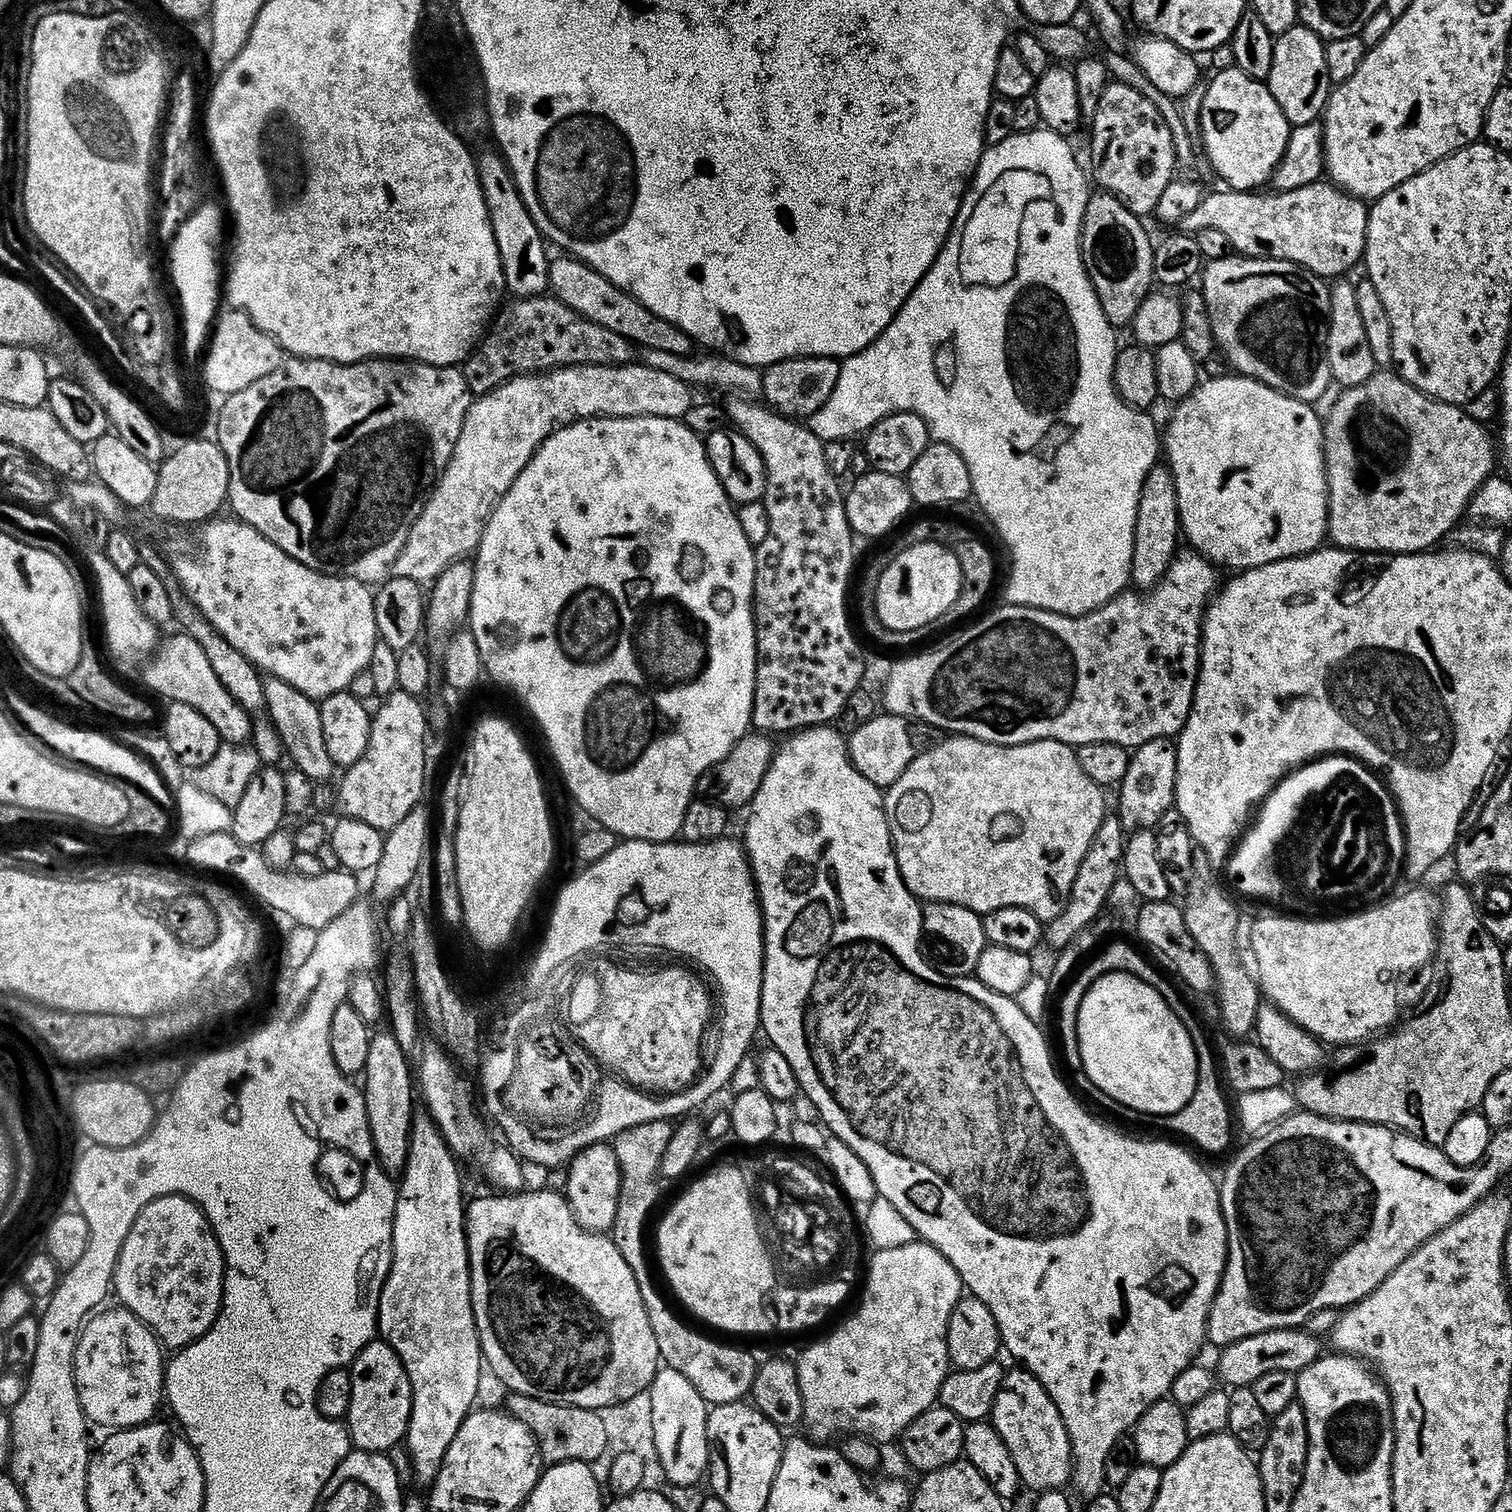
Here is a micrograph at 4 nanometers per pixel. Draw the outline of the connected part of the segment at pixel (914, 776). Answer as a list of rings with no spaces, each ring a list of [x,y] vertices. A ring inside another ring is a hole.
[[[953,735],[951,738],[945,738],[941,744],[936,744],[927,752],[923,752],[921,756],[910,766],[910,770],[906,770],[906,774],[902,774],[902,778],[898,778],[898,782],[894,782],[894,786],[887,789],[884,798],[884,813],[888,816],[888,825],[892,831],[892,845],[896,851],[898,858],[898,866],[902,878],[906,882],[908,889],[912,891],[912,895],[921,902],[928,904],[953,904],[954,906],[966,906],[966,910],[974,910],[981,914],[987,914],[994,910],[1006,910],[1007,908],[1021,908],[1022,910],[1030,910],[1030,914],[1037,916],[1042,922],[1047,922],[1058,918],[1058,914],[1062,914],[1062,910],[1066,906],[1066,902],[1070,898],[1070,890],[1074,890],[1074,878],[1078,878],[1078,869],[1082,867],[1082,858],[1086,858],[1086,850],[1090,850],[1090,842],[1094,842],[1094,834],[1098,834],[1098,826],[1102,826],[1105,816],[1109,815],[1110,808],[1104,801],[1106,796],[1105,789],[1100,788],[1086,775],[1086,770],[1082,770],[1082,762],[1078,762],[1076,757],[1076,748],[1071,744],[1063,744],[1062,742],[1054,742],[1053,740],[1043,740],[1042,742],[1030,742],[1022,746],[998,746],[990,742],[982,742],[975,740],[969,736]]]

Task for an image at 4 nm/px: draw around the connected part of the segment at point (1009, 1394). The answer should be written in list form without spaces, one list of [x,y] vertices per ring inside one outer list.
[[[1009,1371],[1005,1375],[990,1422],[998,1430],[1002,1442],[1006,1442],[1010,1458],[1014,1458],[1021,1485],[1025,1489],[1033,1488],[1036,1494],[1052,1494],[1057,1491],[1055,1488],[1067,1485],[1072,1479],[1070,1434],[1066,1422],[1062,1422],[1062,1414],[1058,1414],[1058,1406],[1054,1406],[1042,1382],[1030,1371],[1016,1371],[1020,1372]]]

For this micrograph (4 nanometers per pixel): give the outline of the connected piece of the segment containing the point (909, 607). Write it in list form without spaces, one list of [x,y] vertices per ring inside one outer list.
[[[933,543],[910,546],[892,558],[890,568],[875,583],[875,619],[882,626],[899,632],[931,629],[942,614],[958,602],[963,581],[962,566],[958,566],[958,558],[951,547]]]

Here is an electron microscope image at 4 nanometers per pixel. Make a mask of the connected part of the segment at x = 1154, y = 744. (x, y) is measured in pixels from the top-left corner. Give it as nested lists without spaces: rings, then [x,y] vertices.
[[[1154,739],[1144,746],[1137,748],[1131,755],[1130,769],[1126,778],[1119,785],[1120,800],[1118,815],[1123,822],[1125,831],[1141,831],[1154,825],[1169,808],[1175,805],[1177,778],[1177,748],[1175,741]]]

